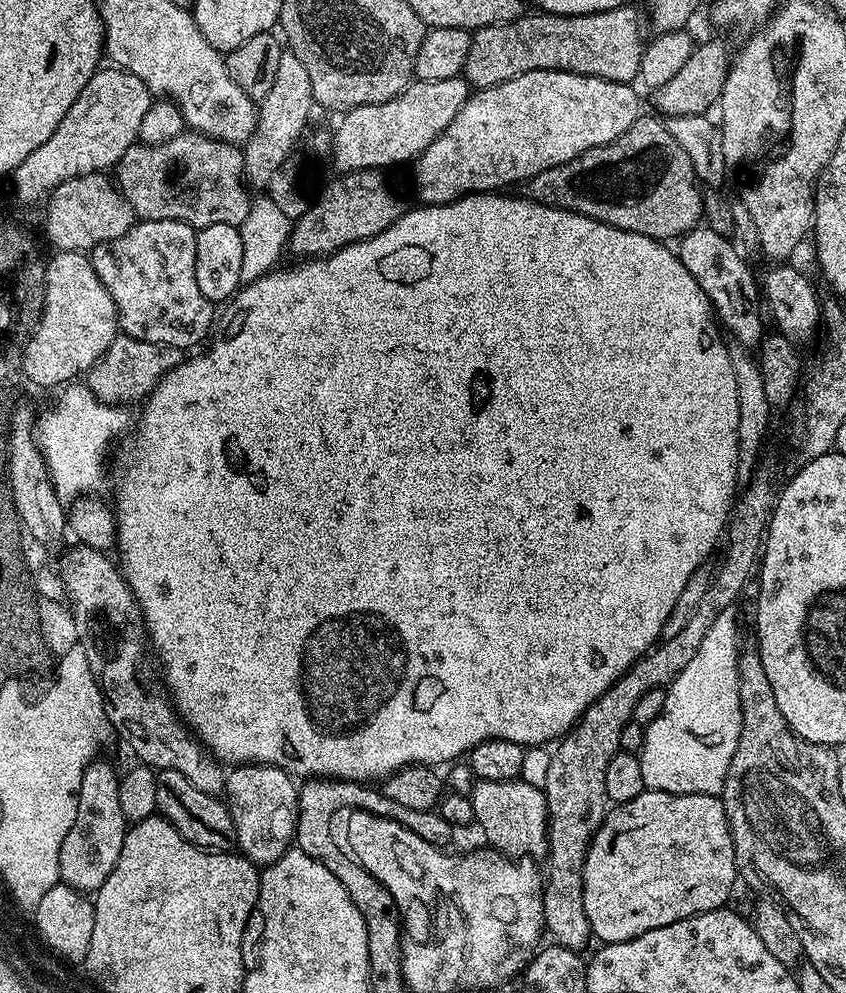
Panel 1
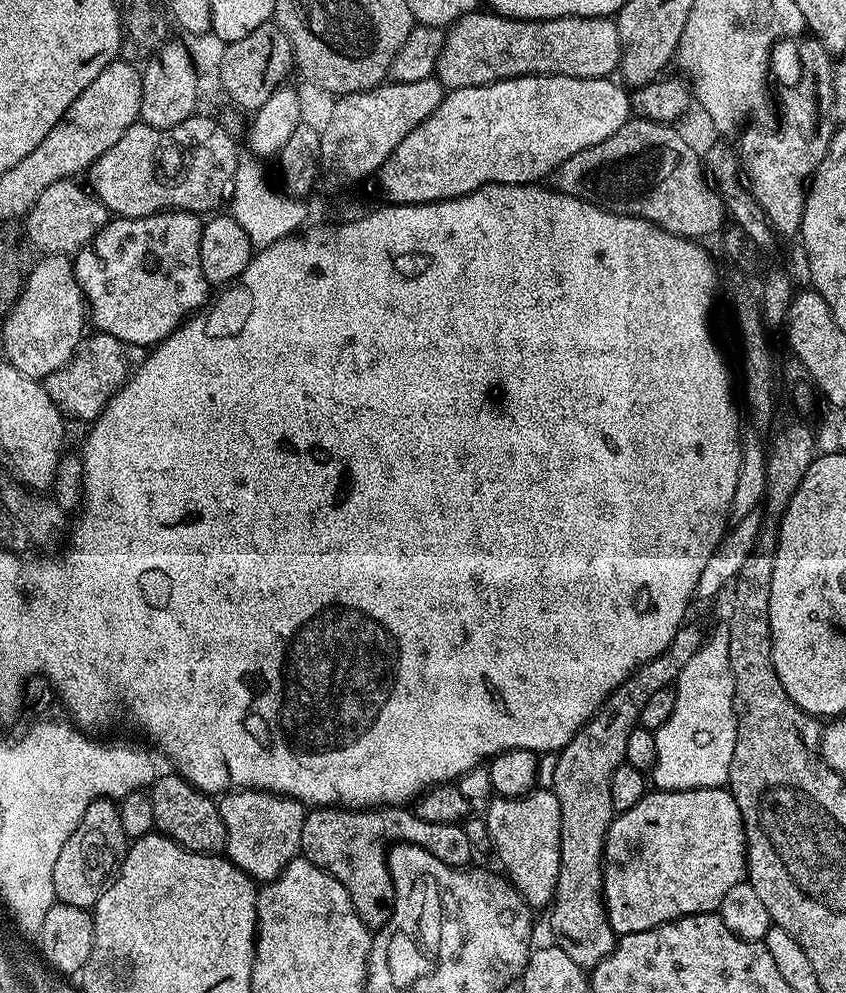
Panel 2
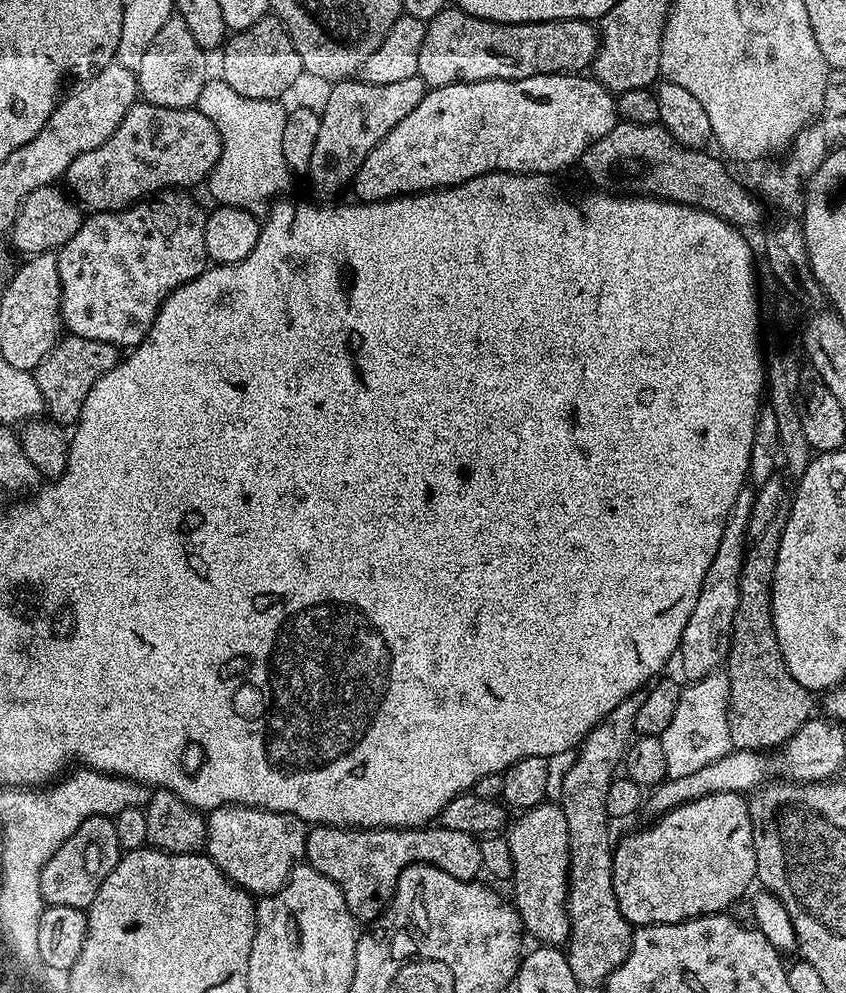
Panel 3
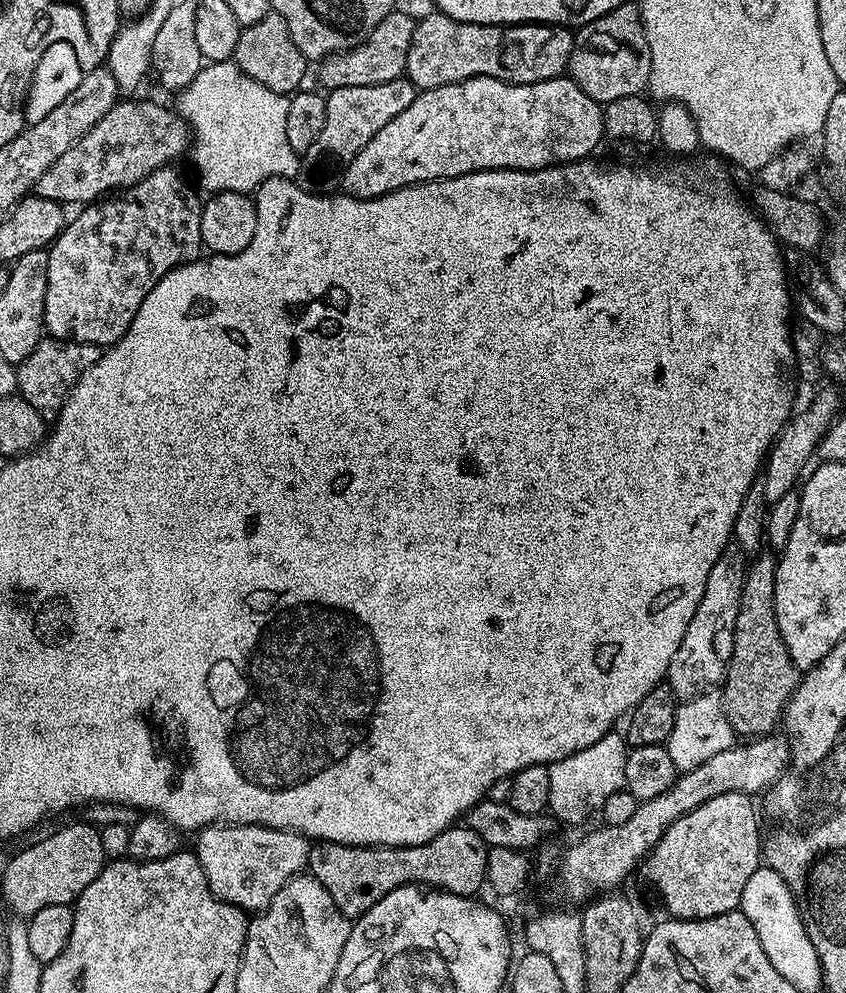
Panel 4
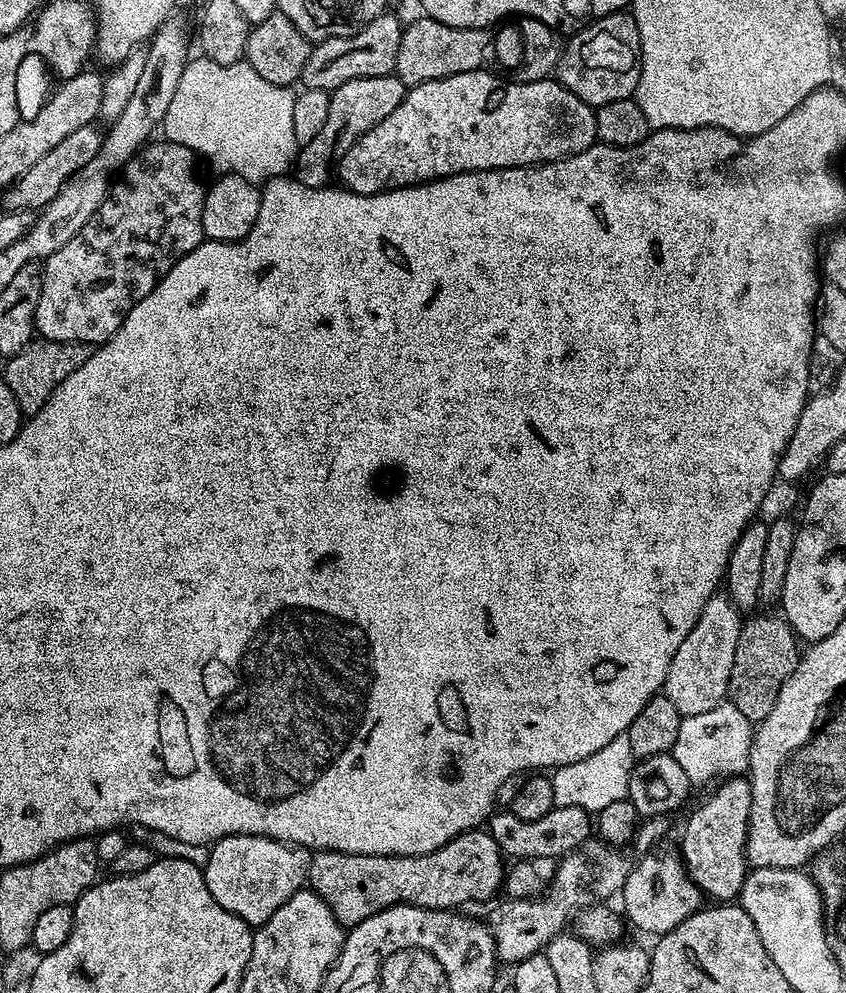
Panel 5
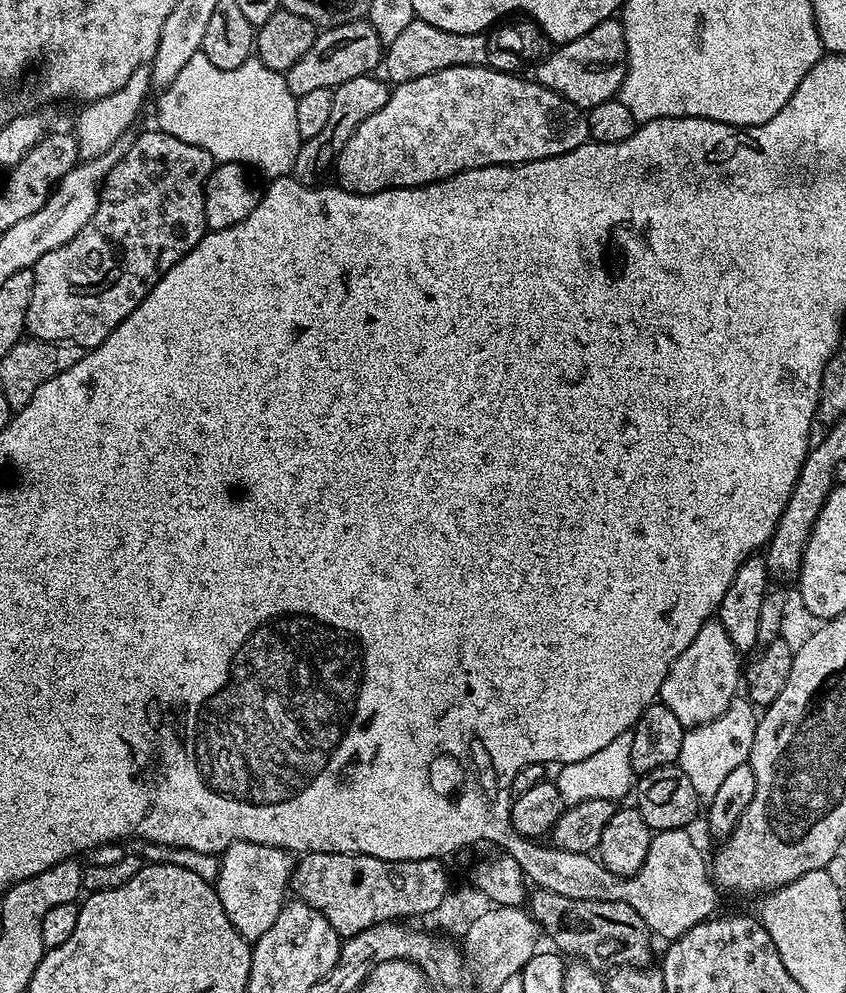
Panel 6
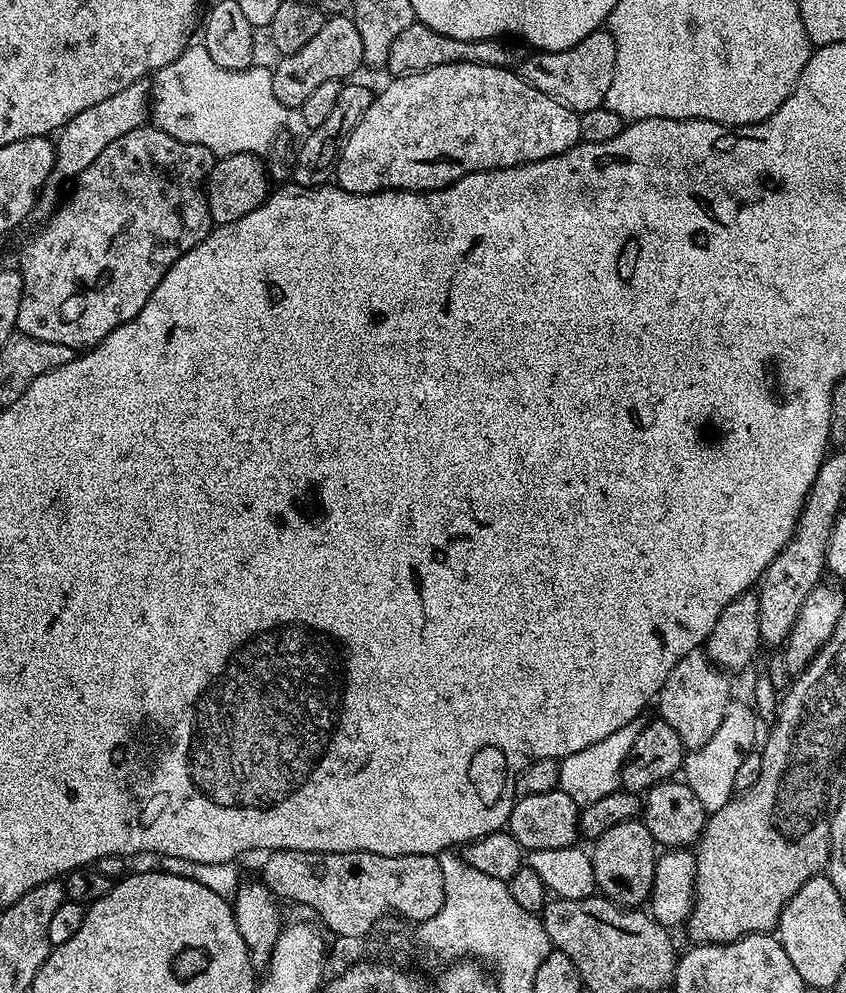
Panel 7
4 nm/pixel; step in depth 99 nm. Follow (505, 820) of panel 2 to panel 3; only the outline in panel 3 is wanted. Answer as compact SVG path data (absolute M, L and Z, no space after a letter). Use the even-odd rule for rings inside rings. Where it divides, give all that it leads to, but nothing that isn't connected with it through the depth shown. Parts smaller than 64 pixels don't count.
M545 802L537 807L525 809L506 832L512 860L512 883L514 882L513 905L520 915L523 929L538 938L546 946L567 943L569 936L568 912L568 868L569 868L569 823L565 812L554 802Z

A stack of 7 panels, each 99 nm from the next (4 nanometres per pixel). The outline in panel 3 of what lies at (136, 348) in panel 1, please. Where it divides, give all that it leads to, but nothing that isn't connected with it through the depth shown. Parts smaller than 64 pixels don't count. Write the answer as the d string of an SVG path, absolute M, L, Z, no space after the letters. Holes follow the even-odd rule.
M71 334L57 340L48 356L34 370L38 390L42 390L45 413L50 420L61 426L75 425L82 410L82 402L86 402L86 394L90 394L90 386L102 378L118 362L118 349L106 342L94 342L86 338L78 338Z

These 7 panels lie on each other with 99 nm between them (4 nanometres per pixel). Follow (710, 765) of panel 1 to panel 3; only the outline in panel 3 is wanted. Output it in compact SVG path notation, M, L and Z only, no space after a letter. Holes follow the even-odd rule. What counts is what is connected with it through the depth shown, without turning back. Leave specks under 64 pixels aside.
M724 670L711 672L709 676L691 681L681 689L678 709L671 719L670 726L661 736L669 778L694 774L733 751L728 725L729 698L730 682L727 671Z

